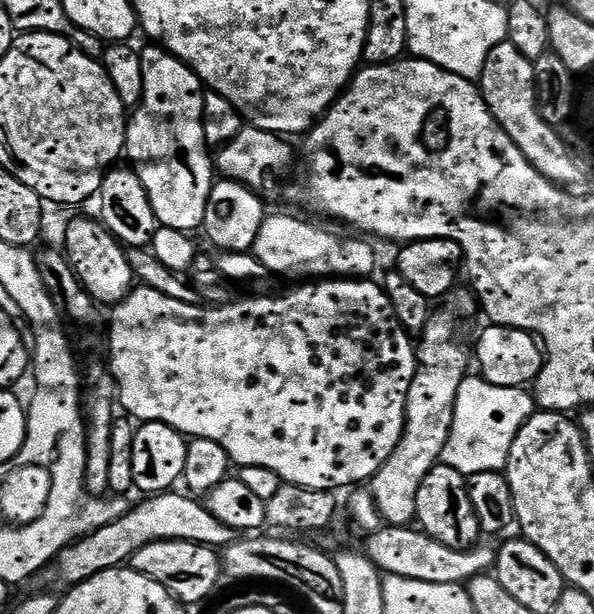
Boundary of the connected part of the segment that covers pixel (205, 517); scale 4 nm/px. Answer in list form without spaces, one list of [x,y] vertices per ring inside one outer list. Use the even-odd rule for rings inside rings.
[[[169,490],[141,499],[137,508],[125,511],[117,520],[101,528],[95,528],[86,536],[61,550],[54,561],[56,576],[67,586],[75,586],[102,574],[111,568],[127,565],[135,552],[142,546],[159,540],[185,540],[204,544],[208,548],[223,550],[238,539],[237,533],[226,522],[220,522],[210,514],[207,503],[200,504],[195,495],[180,490]],[[184,495],[184,496],[183,496]]]

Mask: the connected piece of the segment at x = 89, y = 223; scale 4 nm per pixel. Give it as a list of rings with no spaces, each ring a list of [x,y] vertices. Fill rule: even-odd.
[[[80,216],[68,224],[64,232],[63,251],[77,280],[84,286],[85,292],[93,301],[100,300],[107,306],[115,306],[128,297],[134,287],[132,267],[128,261],[128,252],[112,232],[99,219],[91,220],[88,216]]]

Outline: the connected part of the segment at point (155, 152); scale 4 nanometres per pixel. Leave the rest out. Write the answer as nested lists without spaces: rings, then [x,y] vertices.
[[[159,46],[148,47],[140,52],[142,99],[127,117],[124,151],[146,186],[157,225],[192,234],[204,223],[214,183],[214,160],[204,137],[206,89],[186,62]]]

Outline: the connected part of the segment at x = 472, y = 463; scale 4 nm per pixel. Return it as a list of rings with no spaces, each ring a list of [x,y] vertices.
[[[470,374],[458,388],[451,437],[443,447],[441,463],[466,478],[478,473],[505,471],[514,438],[535,410],[535,399],[527,389],[494,386],[483,377]]]

